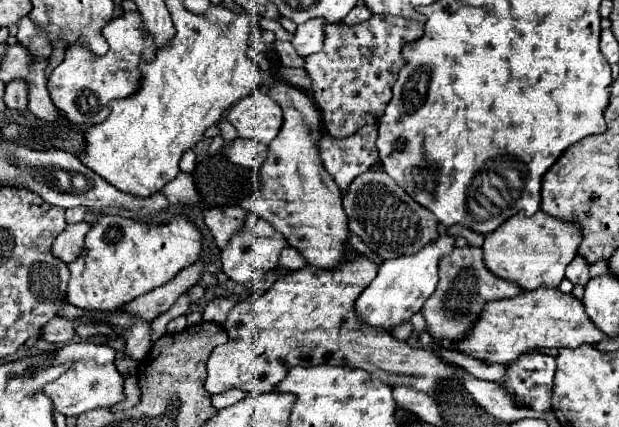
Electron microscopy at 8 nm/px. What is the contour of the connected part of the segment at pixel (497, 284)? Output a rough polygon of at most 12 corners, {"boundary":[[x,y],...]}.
{"boundary":[[474,246],[440,258],[424,316],[476,322],[522,290],[494,276]]}

